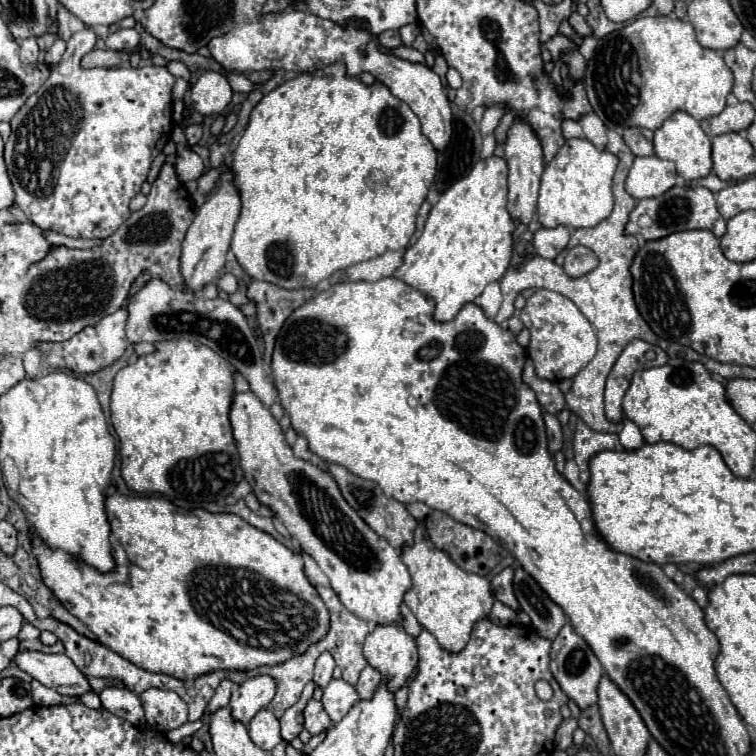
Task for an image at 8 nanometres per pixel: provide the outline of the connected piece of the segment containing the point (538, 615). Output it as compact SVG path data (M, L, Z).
M515 565L513 589L521 609L531 617L533 629L545 639L555 639L561 627L567 623L567 617L559 605L555 605L547 593L537 585L537 581Z

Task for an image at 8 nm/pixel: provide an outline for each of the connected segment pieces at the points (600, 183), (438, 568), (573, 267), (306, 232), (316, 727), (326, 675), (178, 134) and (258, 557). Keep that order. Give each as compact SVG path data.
M567 139L565 145L557 151L555 159L547 163L543 175L541 175L541 189L537 199L537 221L543 227L571 227L571 229L583 229L583 227L595 227L607 215L611 215L613 207L613 173L617 167L615 155L597 149L587 139Z
M419 523L415 529L415 545L405 547L401 551L401 559L413 579L413 587L411 591L407 591L405 603L409 605L417 621L439 641L445 651L459 653L467 645L473 625L485 619L491 611L495 599L489 581L481 575L465 573L463 569L459 569L447 553L439 551L431 543L431 539L427 539L423 523Z
M577 245L577 247L573 247L573 249L567 251L565 263L563 263L563 271L569 277L587 275L595 267L597 267L597 257L595 257L595 253L591 253L591 249Z
M343 63L327 65L313 73L297 75L295 79L279 85L271 93L267 93L251 111L247 129L243 137L239 139L237 149L233 151L233 183L241 197L241 215L235 225L231 251L237 257L237 263L241 269L251 277L259 281L273 283L283 289L303 289L303 287L315 287L323 279L331 277L337 271L343 271L355 263L379 257L387 251L405 249L409 245L409 239L415 231L415 217L421 207L421 203L427 197L427 191L435 182L437 171L437 151L431 145L431 141L421 133L421 123L417 115L411 111L411 107L403 101L393 101L391 91L383 83L363 85L359 77L345 77Z
M311 699L303 711L303 717L305 717L305 729L311 733L311 735L319 735L323 731L327 731L331 727L331 719L329 715L325 713L323 705L315 699Z
M323 653L317 663L315 663L315 677L313 677L313 683L321 689L327 687L327 683L331 681L331 675L333 675L333 667L335 667L335 661L331 659L329 653Z
M175 127L171 139L177 143L175 169L177 169L179 179L181 179L183 183L187 183L187 181L191 181L191 179L199 179L201 173L203 173L203 161L201 161L201 157L199 157L195 151L191 151L191 149L187 147L187 143L185 143L187 139L185 139L185 135L183 135L183 129L181 129L181 127Z
M107 495L107 519L111 523L111 547L113 547L113 557L117 561L115 569L109 573L99 573L93 567L87 567L81 559L67 555L65 551L51 551L43 541L33 535L33 553L39 561L41 577L43 583L55 593L55 597L63 603L63 607L81 619L111 651L119 653L133 665L151 671L151 673L163 673L171 675L175 679L197 679L205 673L213 671L251 671L263 665L277 665L283 663L299 653L305 653L309 645L321 641L329 633L329 611L325 609L317 589L307 581L303 573L303 559L301 553L289 551L283 543L279 543L275 537L269 533L249 525L237 515L231 513L209 513L205 509L191 509L191 511L181 511L175 507L171 501L163 497L127 497L127 495Z

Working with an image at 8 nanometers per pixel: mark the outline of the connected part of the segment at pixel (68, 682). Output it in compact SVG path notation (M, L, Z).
M25 651L15 655L15 665L61 695L79 697L89 691L87 677L63 653L49 655L39 651Z

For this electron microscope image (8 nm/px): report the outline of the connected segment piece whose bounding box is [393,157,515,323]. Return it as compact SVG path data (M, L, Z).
M499 157L479 161L467 177L459 179L441 195L441 199L431 207L425 223L427 225L421 237L405 251L403 265L395 269L393 277L431 297L435 301L433 319L443 323L451 321L465 303L471 303L477 295L481 295L485 285L499 281L509 267L513 255L511 233L515 221L507 213L507 163Z

